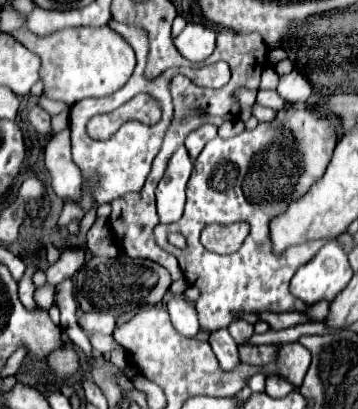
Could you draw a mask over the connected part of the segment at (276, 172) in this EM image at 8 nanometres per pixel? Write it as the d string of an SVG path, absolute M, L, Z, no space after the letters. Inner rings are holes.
M306 101L304 103L286 103L272 121L258 123L252 131L244 131L232 139L216 137L210 143L206 143L206 147L194 161L194 171L192 171L192 177L186 187L188 201L186 201L182 219L176 223L170 223L170 225L160 223L156 227L156 239L160 241L160 247L164 247L168 253L172 253L178 259L186 283L200 291L200 297L196 301L196 311L198 311L198 321L200 321L202 333L210 335L218 329L226 329L230 323L238 321L240 315L244 315L244 313L264 313L264 311L306 313L308 311L310 305L300 301L298 297L294 297L290 293L288 285L290 285L290 279L296 273L296 269L300 265L308 263L316 255L316 251L320 251L332 239L314 239L314 241L308 241L302 245L288 247L282 253L276 253L276 251L272 251L272 245L270 245L272 243L270 241L270 221L274 217L282 215L288 209L290 201L304 197L306 191L324 175L336 143L338 143L338 119L332 113L328 113L324 107L306 103ZM214 221L220 221L220 223L246 221L250 225L250 233L236 253L218 255L218 253L208 251L200 243L202 229ZM172 231L182 233L186 237L186 241L188 241L186 249L178 249L168 243L168 233L172 233Z

